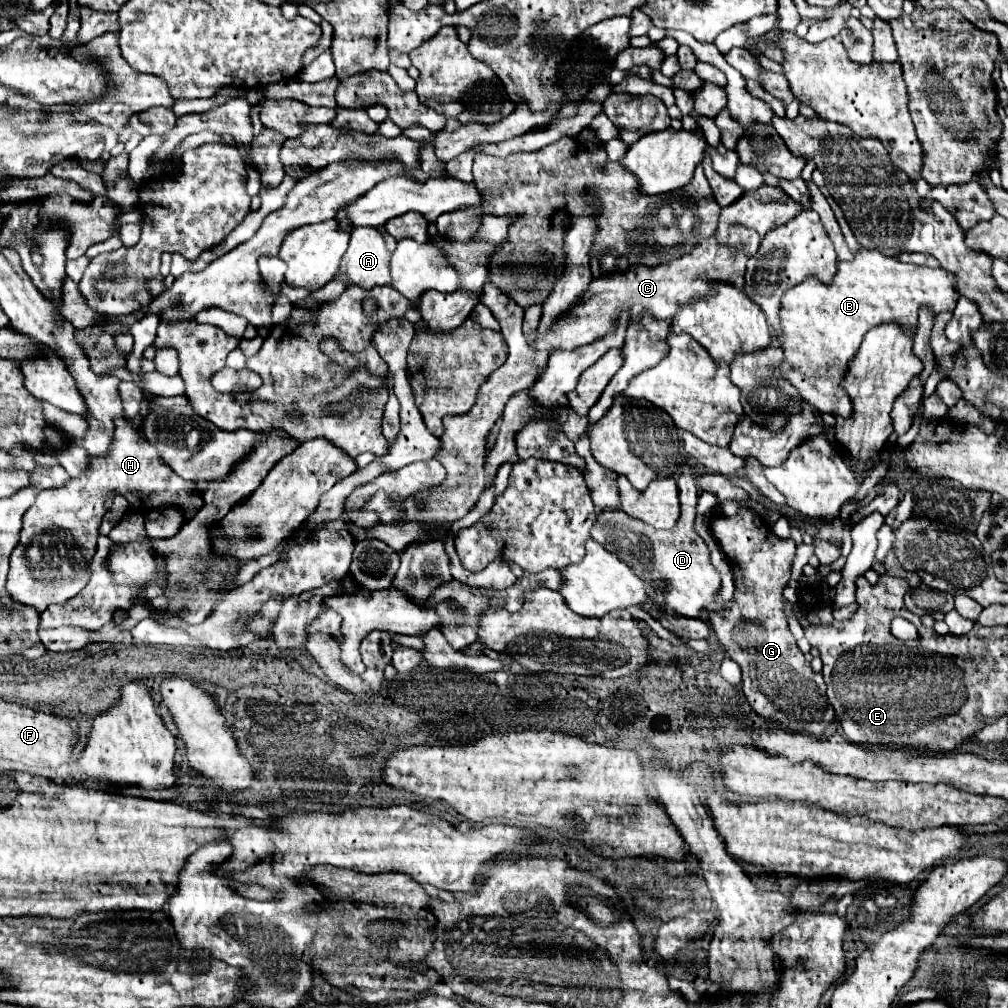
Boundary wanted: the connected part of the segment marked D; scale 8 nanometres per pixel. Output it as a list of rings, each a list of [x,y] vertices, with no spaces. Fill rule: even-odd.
[[[683,462],[683,472],[677,478],[679,486],[679,500],[681,500],[681,518],[675,524],[673,530],[653,530],[641,520],[633,520],[623,510],[619,512],[599,512],[599,520],[591,530],[591,538],[597,540],[601,546],[605,546],[609,552],[617,554],[621,560],[625,560],[635,574],[647,582],[647,588],[663,584],[663,580],[669,582],[671,590],[665,596],[665,608],[669,608],[675,614],[681,614],[685,618],[699,618],[701,610],[705,610],[707,604],[715,602],[715,596],[721,588],[721,576],[717,568],[711,564],[711,554],[703,538],[695,530],[695,518],[697,518],[697,482],[691,474],[691,466]]]

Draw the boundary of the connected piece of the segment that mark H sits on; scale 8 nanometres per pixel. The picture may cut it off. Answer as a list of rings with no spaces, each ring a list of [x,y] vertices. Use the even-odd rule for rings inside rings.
[[[139,418],[115,420],[115,426],[115,440],[107,458],[91,458],[91,468],[85,476],[69,480],[63,488],[43,490],[25,512],[21,542],[13,548],[7,576],[7,592],[15,602],[35,606],[43,612],[49,604],[63,604],[85,588],[89,582],[89,564],[97,548],[97,528],[107,512],[107,508],[101,508],[105,492],[129,496],[133,490],[139,490],[139,498],[147,508],[179,504],[187,508],[187,518],[191,516],[191,504],[195,508],[203,504],[201,496],[195,494],[197,486],[173,474],[173,470],[161,462],[156,448],[137,434]],[[153,494],[157,494],[157,502],[153,502]]]

